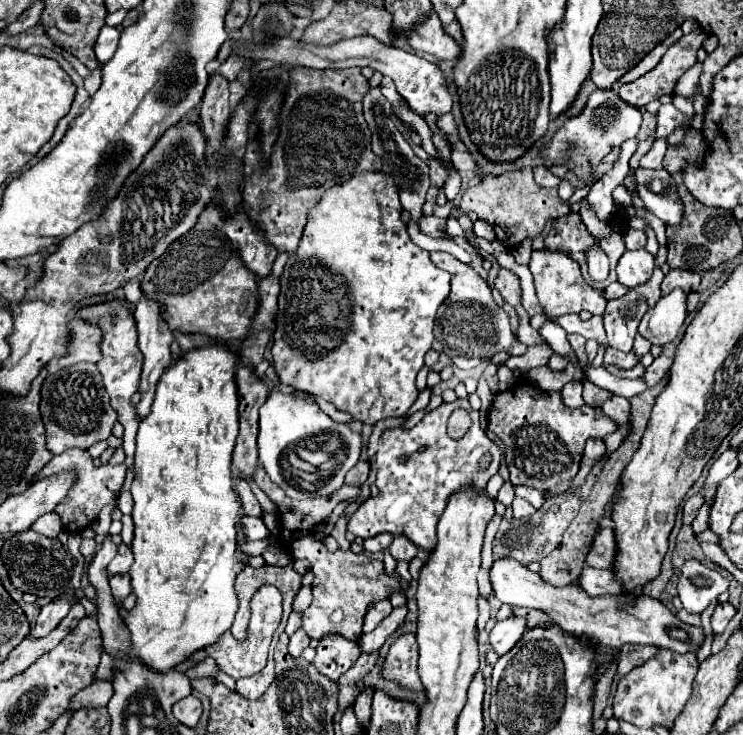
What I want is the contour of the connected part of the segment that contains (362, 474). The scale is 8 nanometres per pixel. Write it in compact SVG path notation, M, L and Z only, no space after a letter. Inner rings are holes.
M359 461L345 477L345 485L353 485L353 487L361 487L367 481L369 475L369 463L367 461Z

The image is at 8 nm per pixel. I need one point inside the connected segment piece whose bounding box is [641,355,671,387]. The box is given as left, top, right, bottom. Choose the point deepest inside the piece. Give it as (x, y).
(656, 371)

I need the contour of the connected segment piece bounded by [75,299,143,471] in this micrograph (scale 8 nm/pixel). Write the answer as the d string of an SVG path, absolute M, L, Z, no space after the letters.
M113 299L113 301L89 305L89 307L77 307L75 315L81 317L83 321L87 321L87 323L91 323L89 319L95 317L97 319L97 327L103 333L101 359L97 361L97 369L103 375L103 385L105 385L105 391L109 393L111 407L119 413L119 421L125 427L123 451L127 455L125 457L125 467L129 471L134 466L135 435L137 435L135 411L133 411L133 405L129 403L129 399L139 389L139 375L141 375L141 365L143 365L143 355L141 355L141 351L137 347L137 327L135 327L135 319L133 319L133 309L129 307L127 299Z

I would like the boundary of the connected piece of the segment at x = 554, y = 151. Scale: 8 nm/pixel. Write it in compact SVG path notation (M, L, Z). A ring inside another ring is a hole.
M595 89L583 111L575 117L565 119L565 123L555 131L555 135L541 149L541 157L567 163L567 165L597 165L613 147L623 145L627 139L635 137L641 129L641 111L623 101L615 89Z

